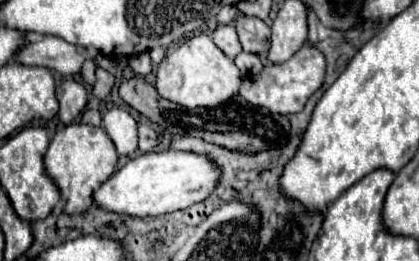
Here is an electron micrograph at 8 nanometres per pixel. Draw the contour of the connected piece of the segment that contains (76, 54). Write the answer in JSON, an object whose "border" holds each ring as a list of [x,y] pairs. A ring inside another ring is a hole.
{"border":[[[44,35],[44,39],[24,45],[18,53],[18,61],[24,65],[48,67],[62,75],[78,75],[82,63],[86,59],[94,59],[96,55],[96,49],[90,51],[82,45],[72,45],[60,37]]]}

